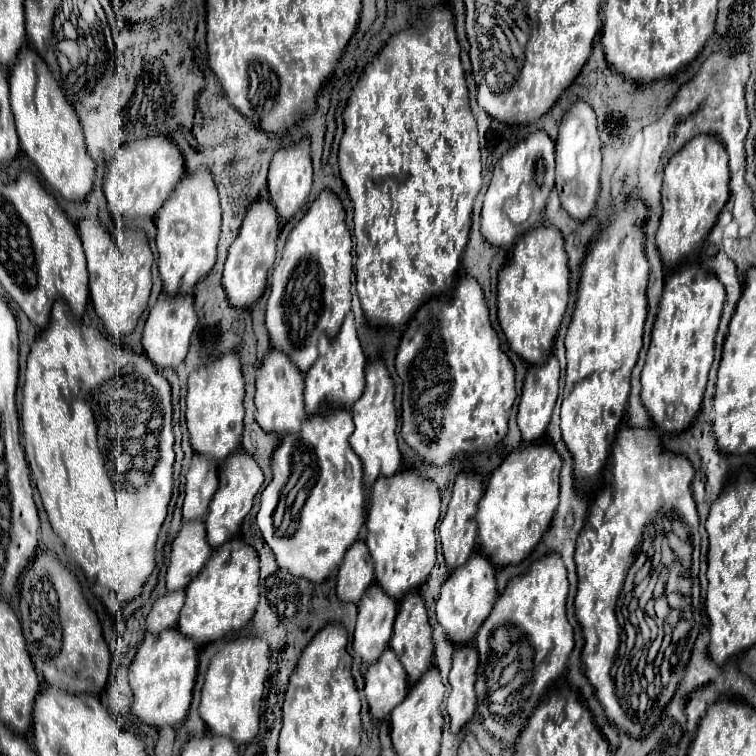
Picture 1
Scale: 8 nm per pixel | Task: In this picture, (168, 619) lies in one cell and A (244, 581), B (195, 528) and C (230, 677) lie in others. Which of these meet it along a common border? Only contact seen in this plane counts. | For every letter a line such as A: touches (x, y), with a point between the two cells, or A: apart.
A: touches (181, 608)
B: touches (176, 590)
C: apart

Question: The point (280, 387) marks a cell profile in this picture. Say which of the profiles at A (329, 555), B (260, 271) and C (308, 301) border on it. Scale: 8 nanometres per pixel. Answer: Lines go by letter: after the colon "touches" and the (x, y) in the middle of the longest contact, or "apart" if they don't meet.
A: touches (297, 431)
B: apart
C: touches (289, 359)

